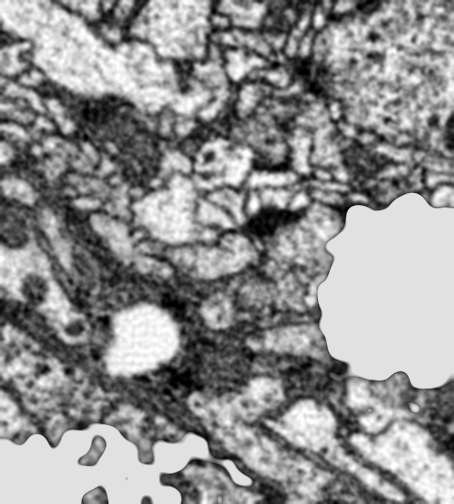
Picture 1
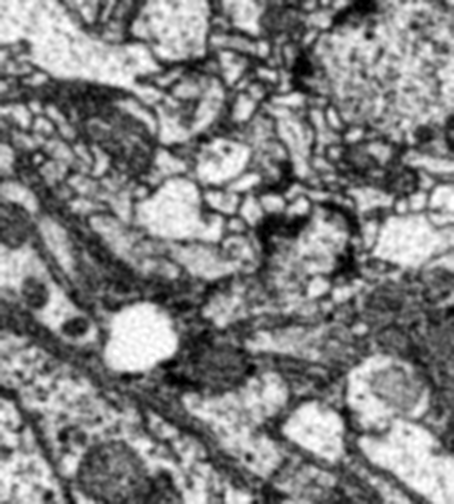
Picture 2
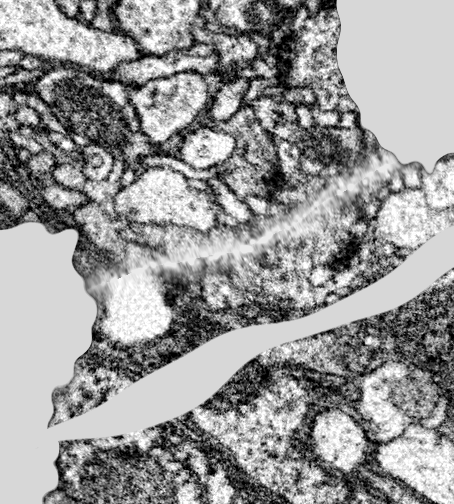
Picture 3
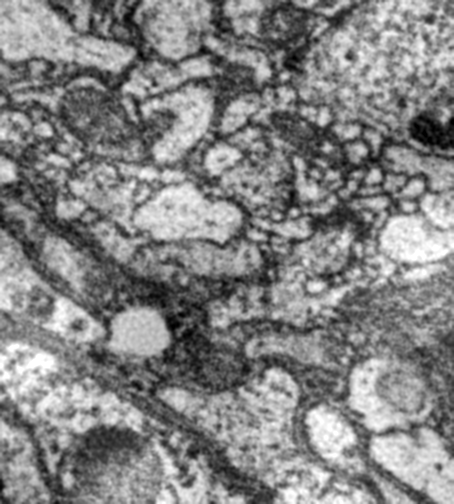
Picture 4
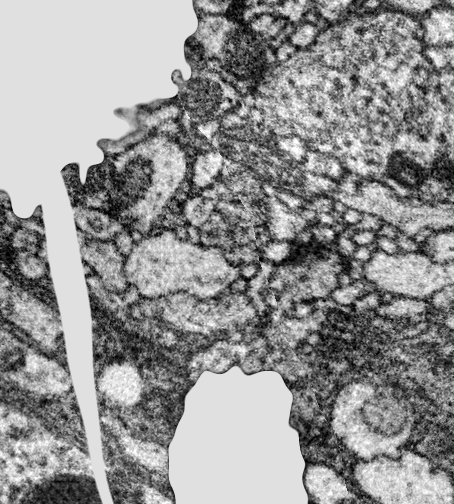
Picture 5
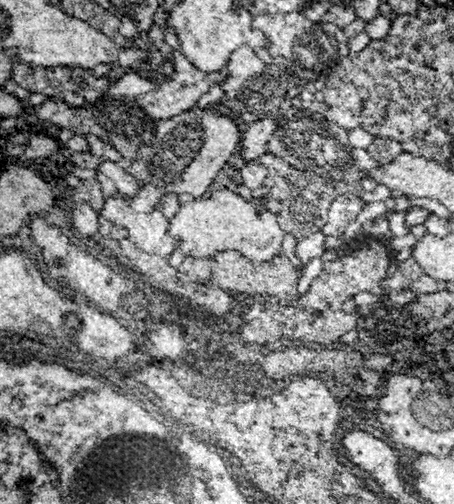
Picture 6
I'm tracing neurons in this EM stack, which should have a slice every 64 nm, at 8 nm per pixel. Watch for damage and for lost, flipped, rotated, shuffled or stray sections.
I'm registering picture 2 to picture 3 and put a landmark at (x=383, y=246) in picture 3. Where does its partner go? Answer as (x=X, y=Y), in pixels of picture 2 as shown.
(x=382, y=263)

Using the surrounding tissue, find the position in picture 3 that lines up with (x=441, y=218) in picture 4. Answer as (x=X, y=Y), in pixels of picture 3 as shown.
(x=440, y=197)

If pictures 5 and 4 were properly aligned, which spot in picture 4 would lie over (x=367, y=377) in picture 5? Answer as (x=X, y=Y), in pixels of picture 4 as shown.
(x=384, y=353)

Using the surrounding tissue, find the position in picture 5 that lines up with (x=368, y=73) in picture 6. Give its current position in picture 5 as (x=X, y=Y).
(x=299, y=83)

